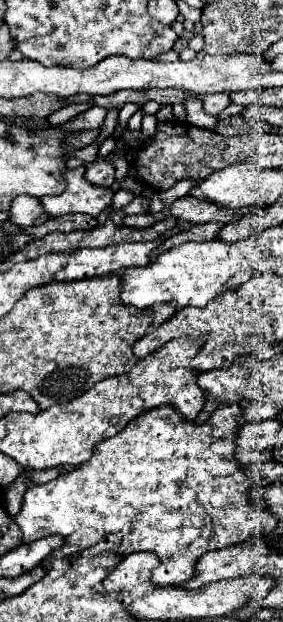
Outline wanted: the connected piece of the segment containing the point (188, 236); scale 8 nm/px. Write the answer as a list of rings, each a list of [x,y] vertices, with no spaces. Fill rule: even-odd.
[[[200,224],[200,226],[194,226],[190,230],[184,230],[184,232],[178,232],[174,236],[170,236],[168,240],[162,242],[162,246],[158,246],[154,252],[152,252],[152,262],[158,258],[160,252],[166,252],[178,244],[184,244],[184,242],[206,242],[206,240],[216,240],[216,232],[222,228],[222,224]]]

